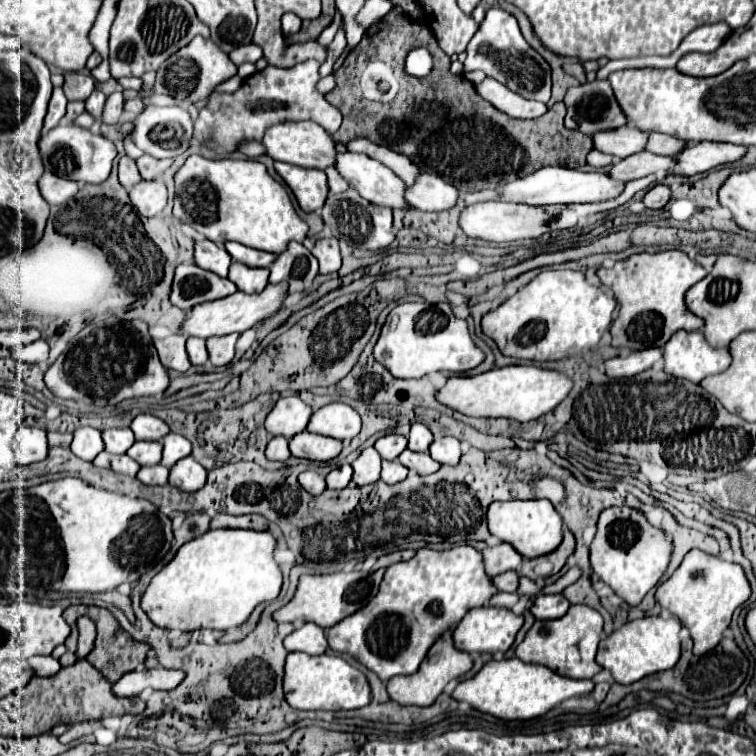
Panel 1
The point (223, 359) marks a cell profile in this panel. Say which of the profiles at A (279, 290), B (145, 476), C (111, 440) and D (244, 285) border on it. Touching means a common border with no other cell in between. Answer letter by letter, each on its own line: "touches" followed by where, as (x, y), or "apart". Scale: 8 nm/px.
A: touches (223, 335)
B: apart
C: apart
D: apart

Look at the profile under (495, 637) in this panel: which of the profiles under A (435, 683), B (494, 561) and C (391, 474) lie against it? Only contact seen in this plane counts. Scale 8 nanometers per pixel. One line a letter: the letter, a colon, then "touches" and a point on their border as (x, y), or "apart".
A: touches (454, 644)
B: apart
C: apart

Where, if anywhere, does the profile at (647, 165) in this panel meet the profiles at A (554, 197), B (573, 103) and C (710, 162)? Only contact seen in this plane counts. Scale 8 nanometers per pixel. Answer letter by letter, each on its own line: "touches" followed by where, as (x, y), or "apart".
A: touches (614, 178)
B: apart
C: touches (673, 165)

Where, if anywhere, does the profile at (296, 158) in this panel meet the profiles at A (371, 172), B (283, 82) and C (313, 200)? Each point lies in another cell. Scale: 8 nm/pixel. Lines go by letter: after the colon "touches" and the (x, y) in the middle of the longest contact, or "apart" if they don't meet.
A: touches (335, 158)
B: touches (297, 121)
C: touches (299, 165)

